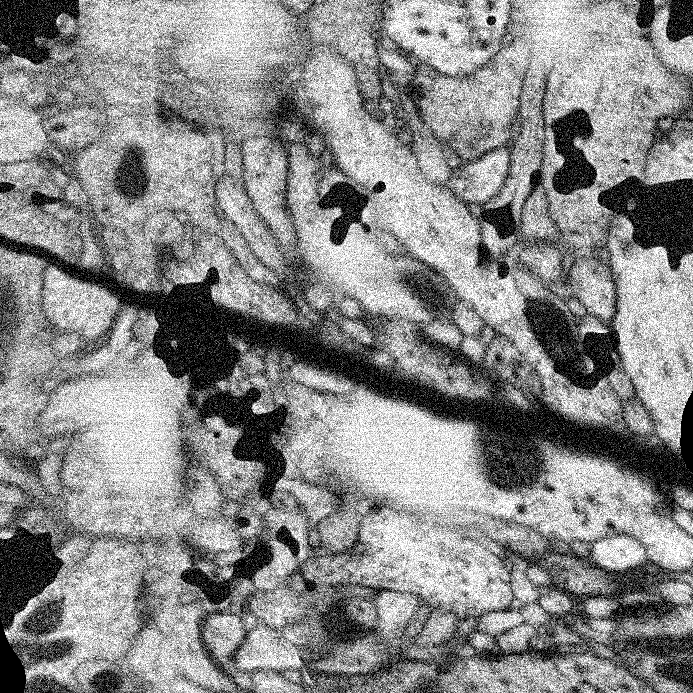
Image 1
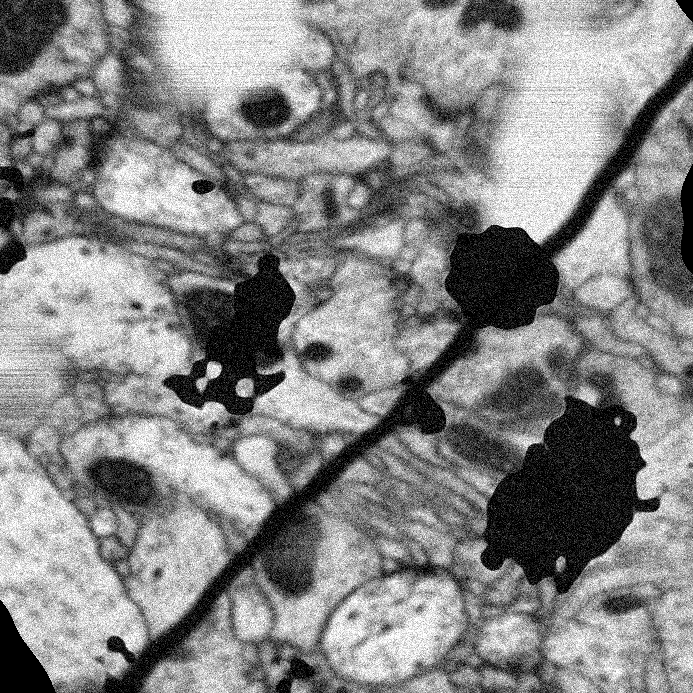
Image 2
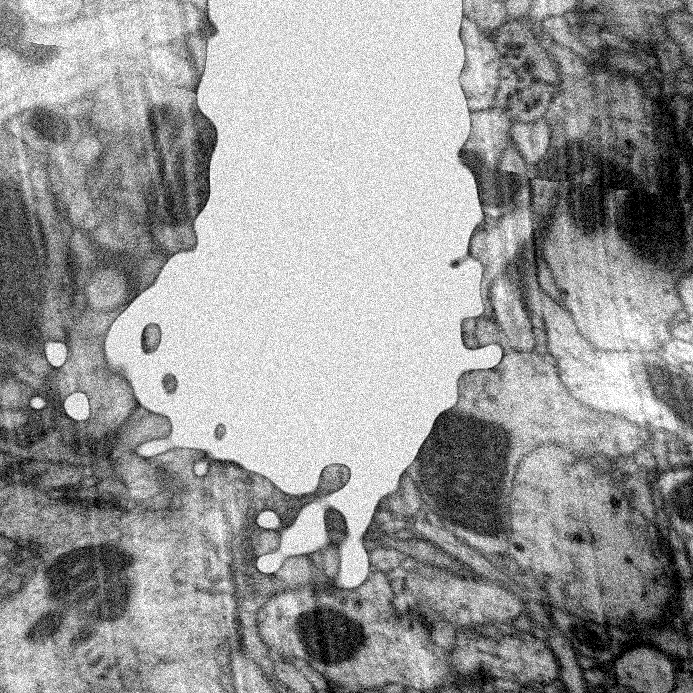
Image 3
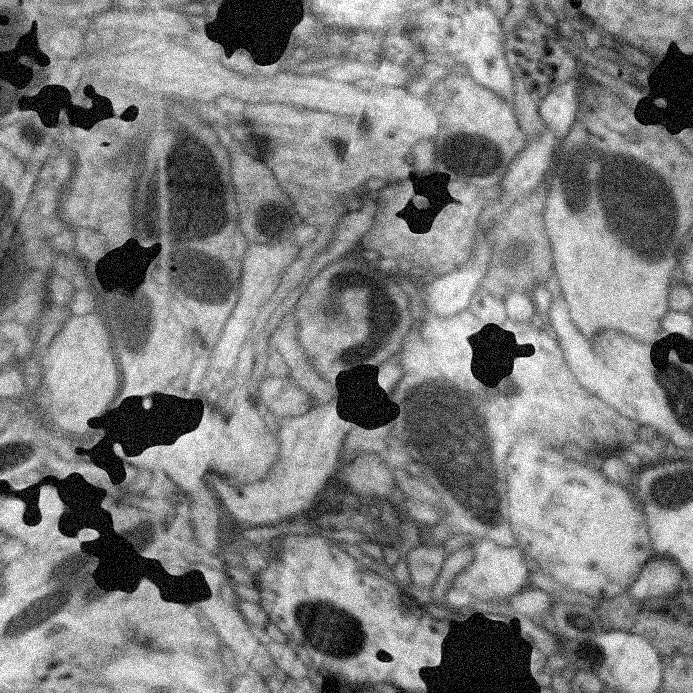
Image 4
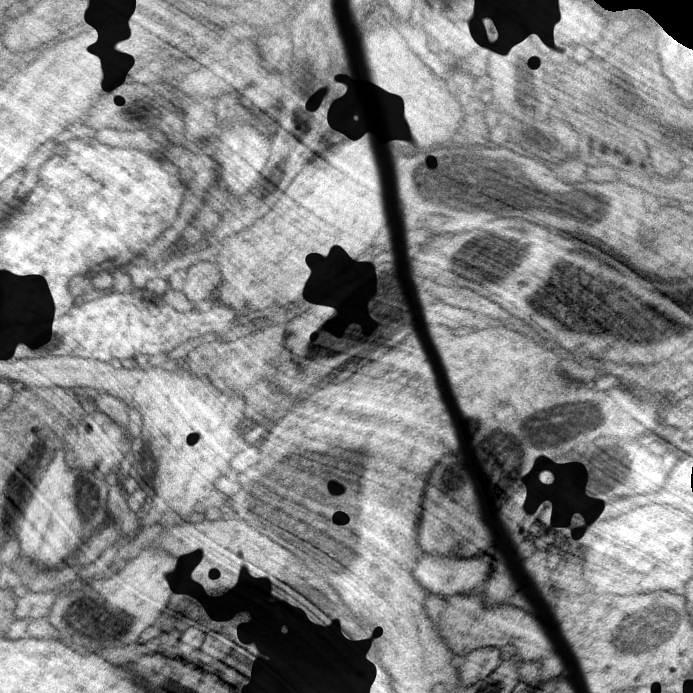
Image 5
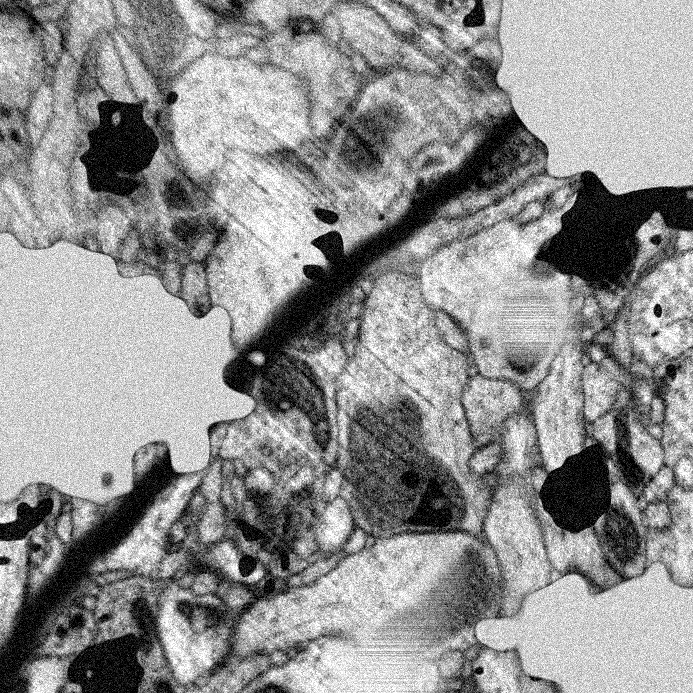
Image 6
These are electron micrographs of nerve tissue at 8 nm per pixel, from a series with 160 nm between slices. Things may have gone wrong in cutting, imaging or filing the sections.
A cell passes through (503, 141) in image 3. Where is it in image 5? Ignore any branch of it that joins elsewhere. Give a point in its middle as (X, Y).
(462, 510)

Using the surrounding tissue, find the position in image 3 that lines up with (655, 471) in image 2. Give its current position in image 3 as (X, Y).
(118, 38)

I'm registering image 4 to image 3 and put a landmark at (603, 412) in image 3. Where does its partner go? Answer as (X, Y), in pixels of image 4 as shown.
(596, 392)

